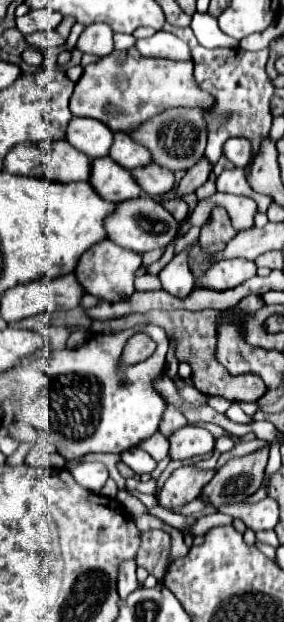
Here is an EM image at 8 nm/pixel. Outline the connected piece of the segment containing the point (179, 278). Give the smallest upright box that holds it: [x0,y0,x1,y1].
[159,243,195,299]

